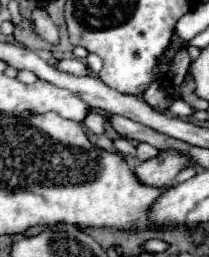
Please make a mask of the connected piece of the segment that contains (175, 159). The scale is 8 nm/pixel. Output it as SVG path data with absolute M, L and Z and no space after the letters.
M165 149L165 151L159 151L157 157L143 161L135 169L135 173L147 185L171 185L177 173L183 171L185 167L193 167L193 161L189 155Z

